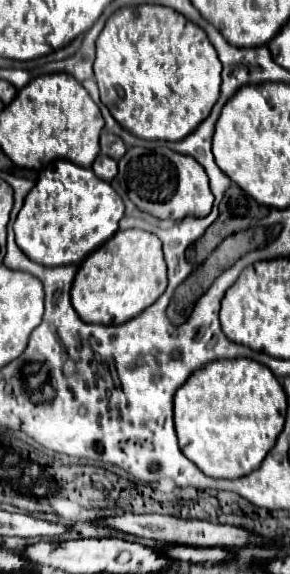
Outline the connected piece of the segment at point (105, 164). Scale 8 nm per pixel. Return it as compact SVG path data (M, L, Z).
M99 154L91 166L91 170L95 172L97 178L105 180L105 182L111 182L115 176L117 176L117 162L105 154Z

